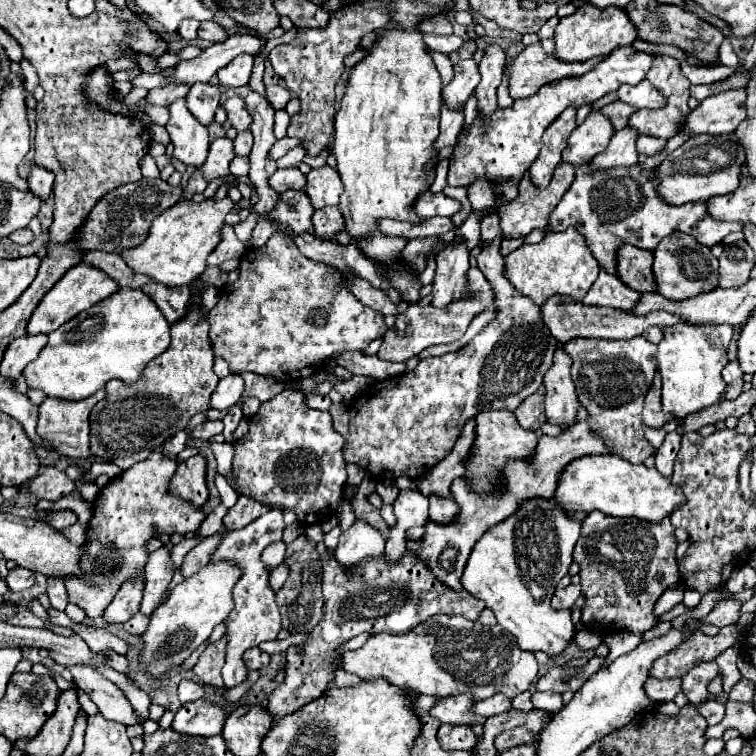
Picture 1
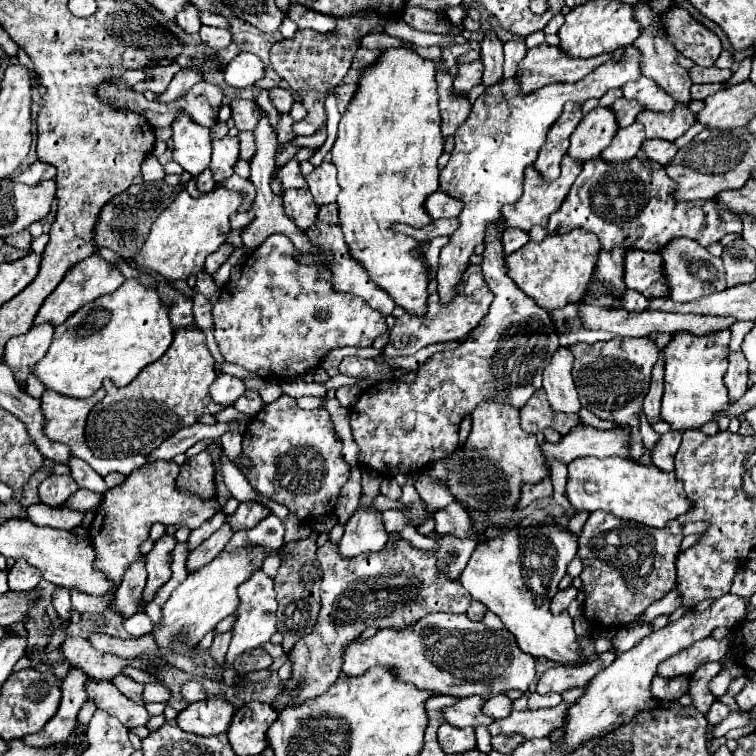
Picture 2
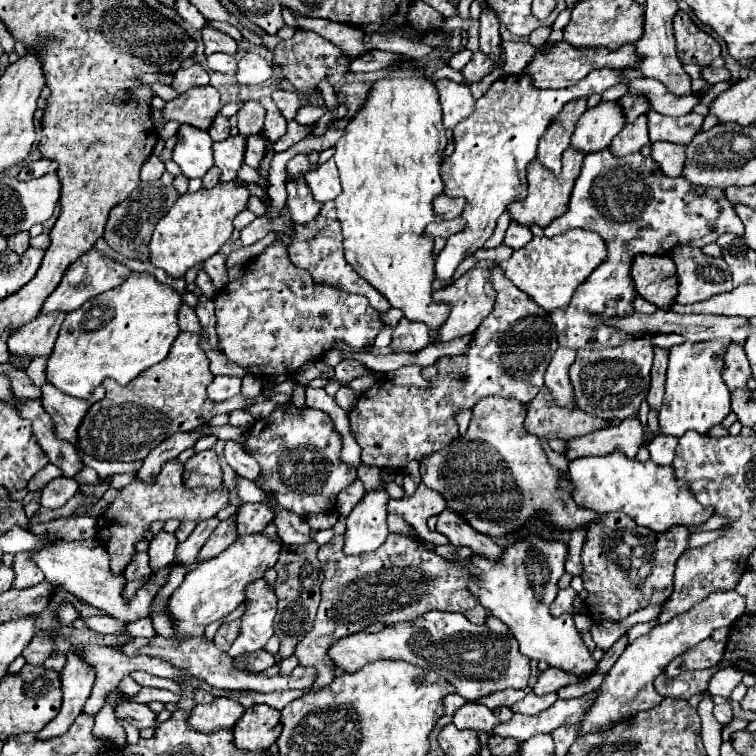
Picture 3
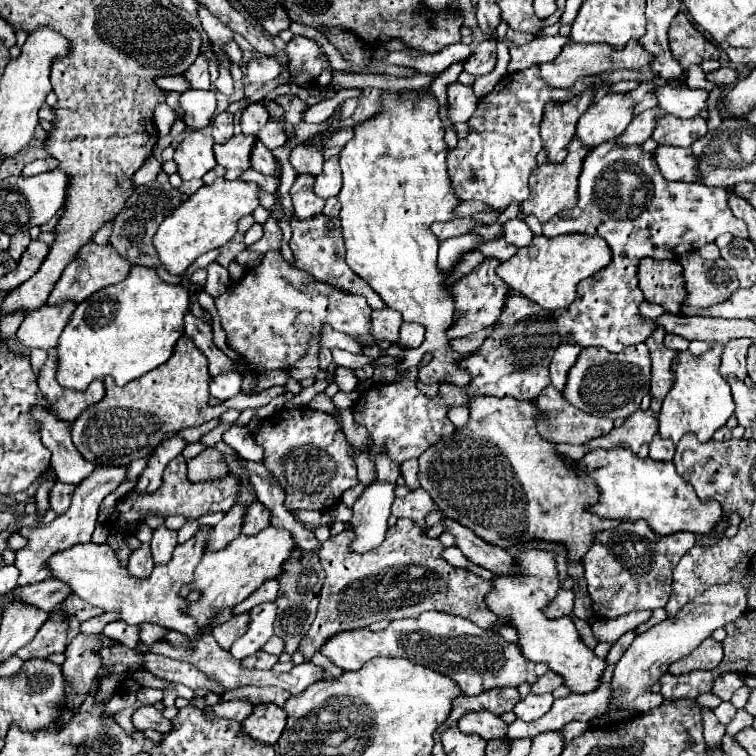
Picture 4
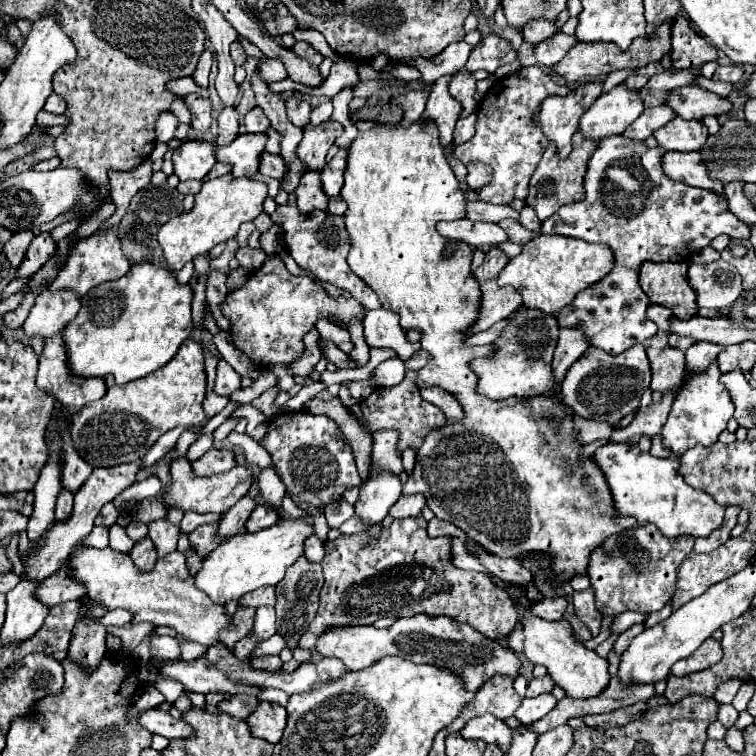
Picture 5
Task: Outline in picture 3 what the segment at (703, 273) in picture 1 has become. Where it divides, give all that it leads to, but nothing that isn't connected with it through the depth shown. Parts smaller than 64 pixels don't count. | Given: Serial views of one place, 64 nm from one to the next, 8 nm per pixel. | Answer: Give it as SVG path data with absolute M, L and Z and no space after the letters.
M682 244L680 248L672 248L670 258L676 264L676 302L680 304L700 302L734 288L730 270L722 258L706 256L700 248L692 248L686 244Z

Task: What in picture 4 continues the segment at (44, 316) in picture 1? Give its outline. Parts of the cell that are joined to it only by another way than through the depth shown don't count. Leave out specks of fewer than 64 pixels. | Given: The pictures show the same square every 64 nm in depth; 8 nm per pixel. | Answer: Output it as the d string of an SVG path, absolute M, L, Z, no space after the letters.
M94 242L86 244L78 256L74 258L72 264L68 264L60 276L60 280L56 282L52 294L48 296L48 306L56 306L56 304L64 304L64 302L74 302L80 304L82 300L86 300L88 296L92 296L94 292L100 292L102 288L108 288L112 284L122 282L130 272L130 262L120 258L120 254L110 246L98 246Z

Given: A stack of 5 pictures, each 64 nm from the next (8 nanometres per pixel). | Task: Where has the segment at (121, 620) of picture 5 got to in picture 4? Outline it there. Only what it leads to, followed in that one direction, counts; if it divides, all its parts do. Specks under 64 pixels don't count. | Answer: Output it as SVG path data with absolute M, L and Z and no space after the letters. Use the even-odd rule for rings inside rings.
M108 612L108 614L91 618L81 624L80 632L87 634L102 633L104 626L108 624L110 620L118 620L118 614L116 614L116 612ZM108 616L112 616L112 618L108 618Z

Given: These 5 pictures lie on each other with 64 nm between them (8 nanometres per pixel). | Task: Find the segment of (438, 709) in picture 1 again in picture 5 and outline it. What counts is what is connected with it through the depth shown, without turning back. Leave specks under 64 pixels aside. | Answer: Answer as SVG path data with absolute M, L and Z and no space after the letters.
M476 716L460 730L460 734L468 740L478 738L486 744L498 744L504 750L508 750L512 740L512 730L496 716Z

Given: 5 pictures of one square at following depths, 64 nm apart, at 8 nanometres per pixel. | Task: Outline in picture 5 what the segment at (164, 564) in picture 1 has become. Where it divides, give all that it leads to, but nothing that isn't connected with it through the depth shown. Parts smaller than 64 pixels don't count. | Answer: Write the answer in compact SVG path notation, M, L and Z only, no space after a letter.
M158 520L158 522L150 524L148 536L156 546L158 558L164 558L164 556L168 556L168 552L176 550L178 534L180 534L180 530L176 526L172 526L168 520Z

